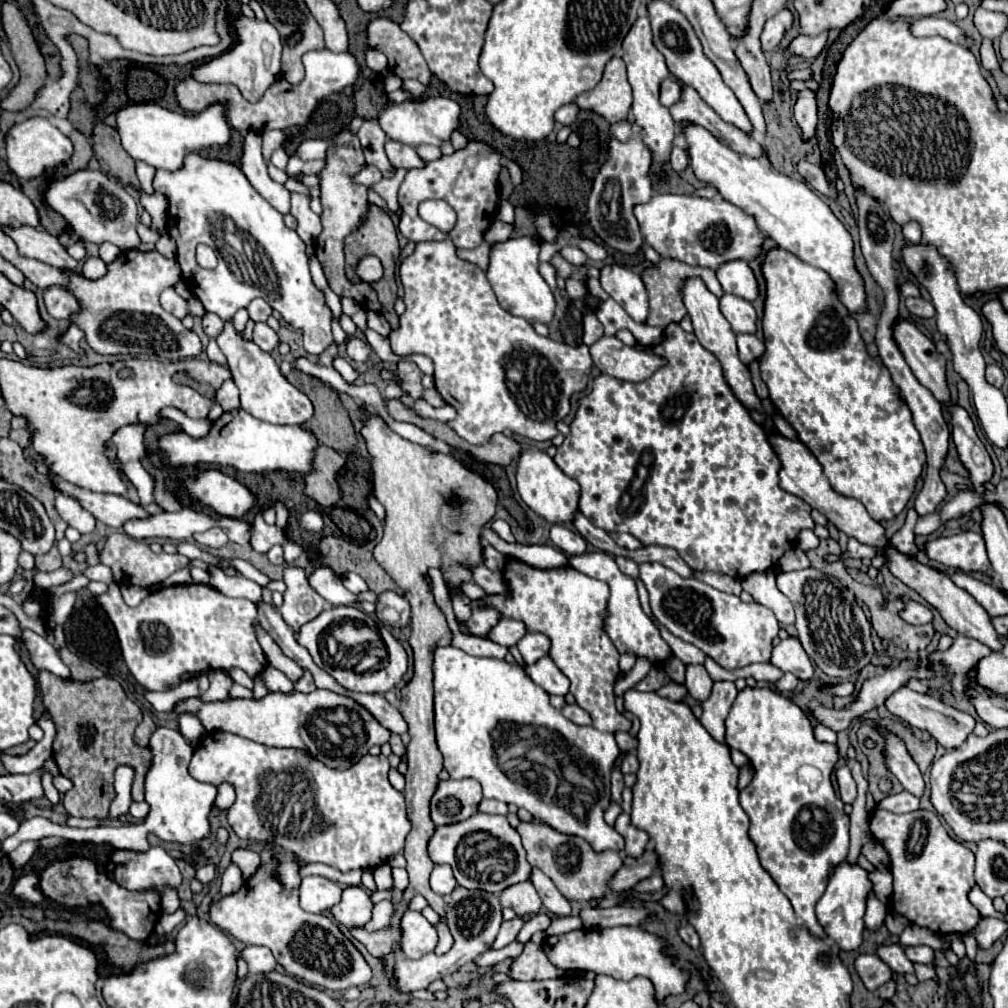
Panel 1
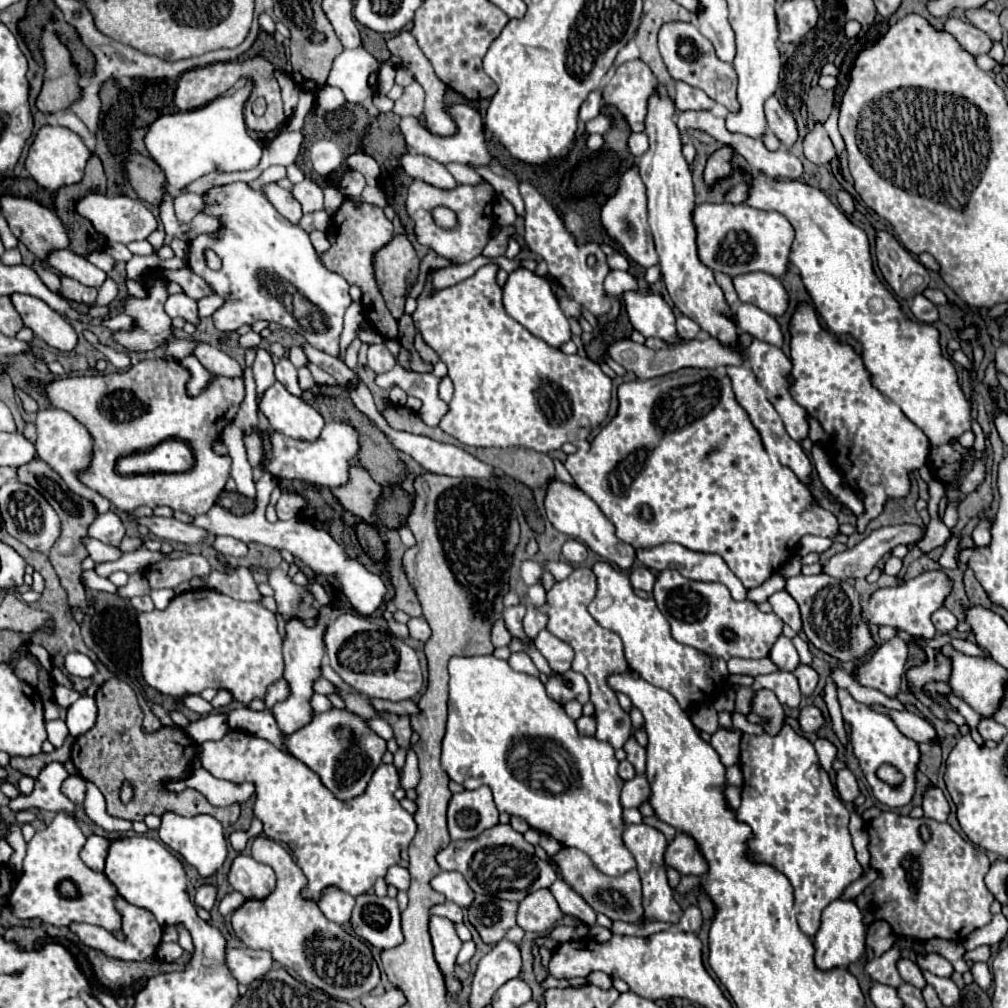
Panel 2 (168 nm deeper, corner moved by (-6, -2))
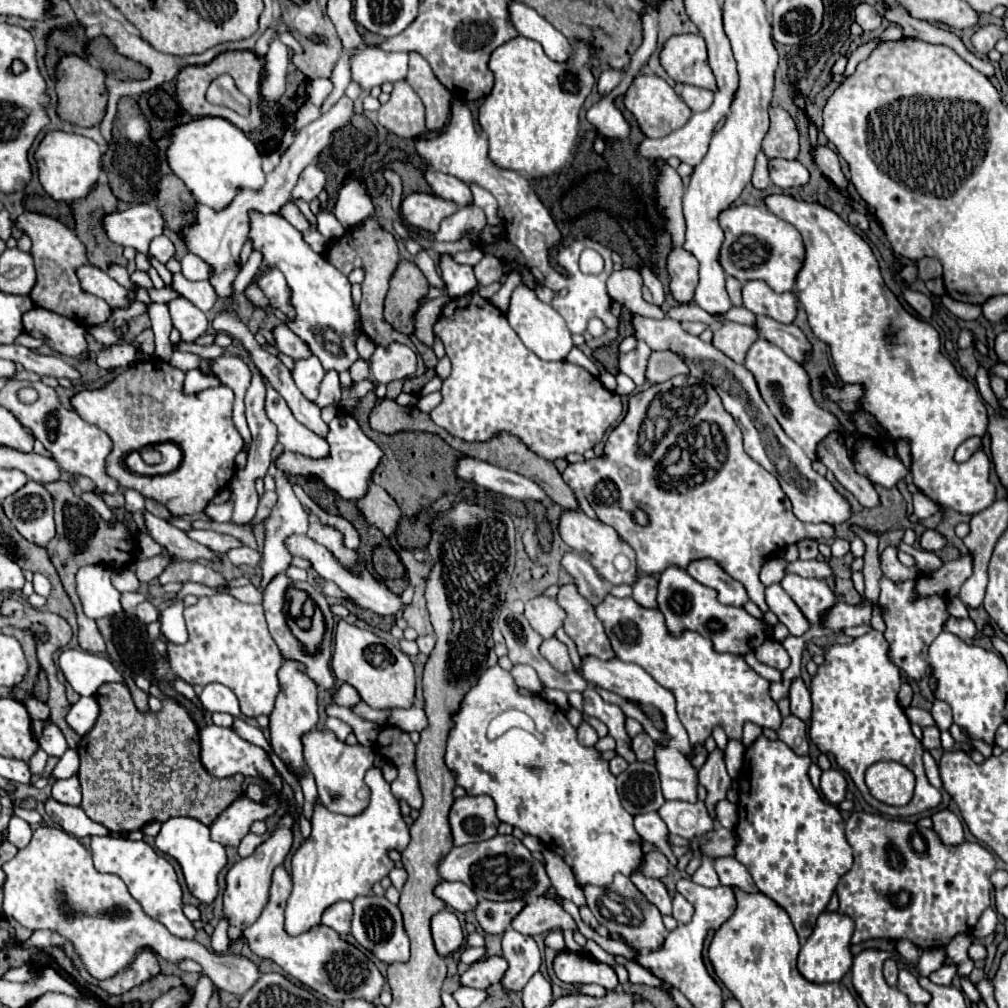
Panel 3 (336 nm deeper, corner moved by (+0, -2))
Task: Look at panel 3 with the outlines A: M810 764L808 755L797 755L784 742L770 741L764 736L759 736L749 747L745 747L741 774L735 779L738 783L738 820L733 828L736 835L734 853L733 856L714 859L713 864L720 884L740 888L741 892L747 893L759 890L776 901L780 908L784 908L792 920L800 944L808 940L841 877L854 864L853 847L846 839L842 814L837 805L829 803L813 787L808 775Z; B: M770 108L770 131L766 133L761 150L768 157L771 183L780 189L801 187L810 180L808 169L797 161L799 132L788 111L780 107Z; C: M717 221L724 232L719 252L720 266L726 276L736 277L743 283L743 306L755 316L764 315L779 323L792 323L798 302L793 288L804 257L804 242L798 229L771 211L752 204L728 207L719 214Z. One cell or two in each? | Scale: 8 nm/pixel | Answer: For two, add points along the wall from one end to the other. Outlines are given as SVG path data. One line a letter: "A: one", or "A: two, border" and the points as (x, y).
A: two, border (732, 856), (748, 871), (759, 889)
B: two, border (769, 160), (773, 157), (796, 160)
C: two, border (743, 283), (750, 279), (761, 279), (777, 292), (792, 292)

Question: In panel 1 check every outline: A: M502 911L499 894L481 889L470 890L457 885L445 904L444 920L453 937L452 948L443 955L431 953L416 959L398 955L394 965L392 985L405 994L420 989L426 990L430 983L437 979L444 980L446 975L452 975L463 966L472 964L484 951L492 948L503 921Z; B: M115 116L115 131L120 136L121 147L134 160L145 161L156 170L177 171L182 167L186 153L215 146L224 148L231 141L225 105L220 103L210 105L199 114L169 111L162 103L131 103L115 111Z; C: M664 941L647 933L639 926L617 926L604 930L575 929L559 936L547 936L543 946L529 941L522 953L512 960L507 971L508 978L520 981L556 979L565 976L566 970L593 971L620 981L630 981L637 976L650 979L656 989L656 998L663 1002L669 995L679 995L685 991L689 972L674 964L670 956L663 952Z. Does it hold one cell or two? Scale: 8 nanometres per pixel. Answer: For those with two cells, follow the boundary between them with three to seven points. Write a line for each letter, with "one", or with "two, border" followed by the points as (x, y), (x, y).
A: one
B: one
C: two, border (543, 946), (542, 950), (548, 961), (564, 972)

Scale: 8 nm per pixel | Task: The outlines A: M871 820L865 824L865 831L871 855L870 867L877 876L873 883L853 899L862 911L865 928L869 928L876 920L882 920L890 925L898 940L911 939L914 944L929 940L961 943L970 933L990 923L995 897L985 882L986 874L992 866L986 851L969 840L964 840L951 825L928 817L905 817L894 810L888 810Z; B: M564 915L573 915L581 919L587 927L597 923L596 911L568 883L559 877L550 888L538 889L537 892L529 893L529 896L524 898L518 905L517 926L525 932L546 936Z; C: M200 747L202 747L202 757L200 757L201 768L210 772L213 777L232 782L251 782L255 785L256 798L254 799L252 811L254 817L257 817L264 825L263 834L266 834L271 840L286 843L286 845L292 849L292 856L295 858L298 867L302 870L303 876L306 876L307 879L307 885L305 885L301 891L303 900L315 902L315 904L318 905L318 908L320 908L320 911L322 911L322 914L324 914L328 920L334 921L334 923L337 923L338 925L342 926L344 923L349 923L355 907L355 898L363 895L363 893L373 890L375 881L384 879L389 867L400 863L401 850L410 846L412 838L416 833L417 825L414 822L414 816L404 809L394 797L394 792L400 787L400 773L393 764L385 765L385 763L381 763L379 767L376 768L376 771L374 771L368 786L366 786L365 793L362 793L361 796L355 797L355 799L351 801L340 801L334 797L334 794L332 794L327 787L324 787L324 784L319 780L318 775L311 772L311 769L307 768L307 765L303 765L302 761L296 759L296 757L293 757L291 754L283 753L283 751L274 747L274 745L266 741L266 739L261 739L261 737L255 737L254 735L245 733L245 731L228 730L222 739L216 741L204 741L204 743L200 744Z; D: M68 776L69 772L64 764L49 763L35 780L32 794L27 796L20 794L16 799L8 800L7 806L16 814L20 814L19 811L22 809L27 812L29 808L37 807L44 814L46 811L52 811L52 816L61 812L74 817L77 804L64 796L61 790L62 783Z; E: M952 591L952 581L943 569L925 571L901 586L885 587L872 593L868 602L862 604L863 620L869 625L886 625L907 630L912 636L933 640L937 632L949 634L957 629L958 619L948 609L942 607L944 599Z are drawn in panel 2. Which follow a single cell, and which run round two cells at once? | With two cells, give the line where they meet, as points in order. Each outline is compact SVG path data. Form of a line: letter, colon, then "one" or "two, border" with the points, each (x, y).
A: one
B: two, border (549, 888), (559, 909), (564, 914)
C: two, border (354, 898), (340, 888), (331, 886), (321, 894), (317, 904)
D: one
E: two, border (941, 608), (938, 608), (930, 618), (937, 631)

